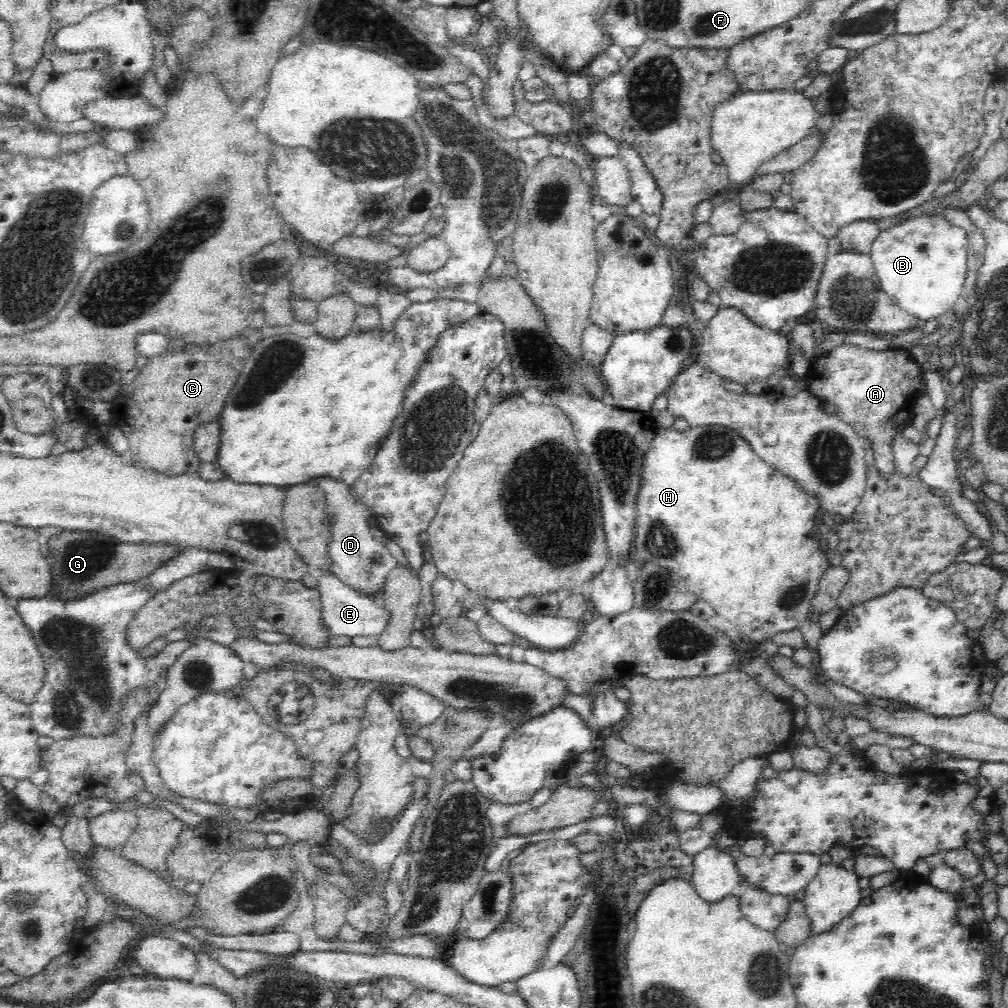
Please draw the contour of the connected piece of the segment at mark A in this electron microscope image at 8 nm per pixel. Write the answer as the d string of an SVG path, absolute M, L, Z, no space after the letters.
M844 342L831 352L815 357L810 362L809 371L805 376L807 391L820 402L828 402L837 407L834 412L835 418L851 426L863 442L872 448L874 464L884 475L889 475L895 468L892 444L894 444L896 434L912 423L914 406L918 398L927 394L922 369L910 353L910 351L892 348L878 352L878 350L868 350L868 348L860 348L860 346Z

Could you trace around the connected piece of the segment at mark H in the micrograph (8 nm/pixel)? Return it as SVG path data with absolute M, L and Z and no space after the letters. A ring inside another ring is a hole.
M655 425L654 429L654 436L651 438L649 447L646 447L646 450L643 452L643 461L639 480L640 492L638 492L638 498L636 498L637 515L634 523L632 557L636 561L642 560L642 562L654 562L659 566L666 567L670 569L670 571L673 571L677 576L680 576L680 578L682 578L682 580L686 582L686 586L688 587L690 593L694 593L697 599L706 601L708 604L710 604L710 606L714 608L714 612L716 612L716 615L718 614L720 618L724 618L724 620L728 620L728 622L732 622L732 624L735 624L734 628L736 628L738 632L741 632L741 635L746 635L752 640L757 640L758 642L760 642L761 640L766 641L768 640L768 638L772 638L774 635L777 635L782 631L798 629L800 628L800 626L802 626L802 624L804 624L804 626L812 624L812 622L808 622L808 619L810 619L810 617L807 615L808 610L810 610L810 602L812 602L812 598L814 598L814 595L818 590L822 574L824 574L824 572L826 572L826 570L828 570L828 568L831 566L829 564L830 552L824 548L825 546L821 543L821 541L818 540L818 542L814 544L814 516L816 516L818 510L820 510L819 500L812 496L808 496L808 494L806 494L802 489L797 487L795 480L792 480L792 478L790 477L786 478L786 476L782 476L782 472L778 472L778 470L776 470L773 465L764 464L764 462L762 462L762 459L758 456L758 453L756 453L756 451L754 451L754 449L750 446L750 443L748 443L746 439L743 439L735 430L732 430L730 427L725 427L722 425L698 425L695 427L689 426L685 430L682 430L680 432L680 430L674 429L674 426L671 428L660 428Z

